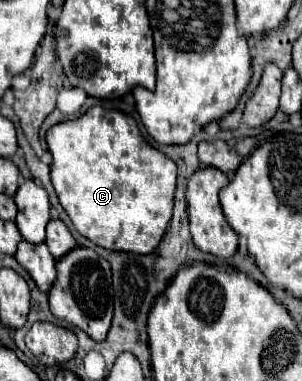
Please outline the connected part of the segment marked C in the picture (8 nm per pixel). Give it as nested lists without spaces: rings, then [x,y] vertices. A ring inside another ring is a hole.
[[[91,107],[77,119],[55,123],[47,131],[47,147],[53,155],[51,183],[57,191],[59,203],[83,237],[111,251],[147,255],[157,249],[173,211],[177,165],[163,151],[151,147],[143,139],[131,115],[115,109],[107,111],[103,107]]]

